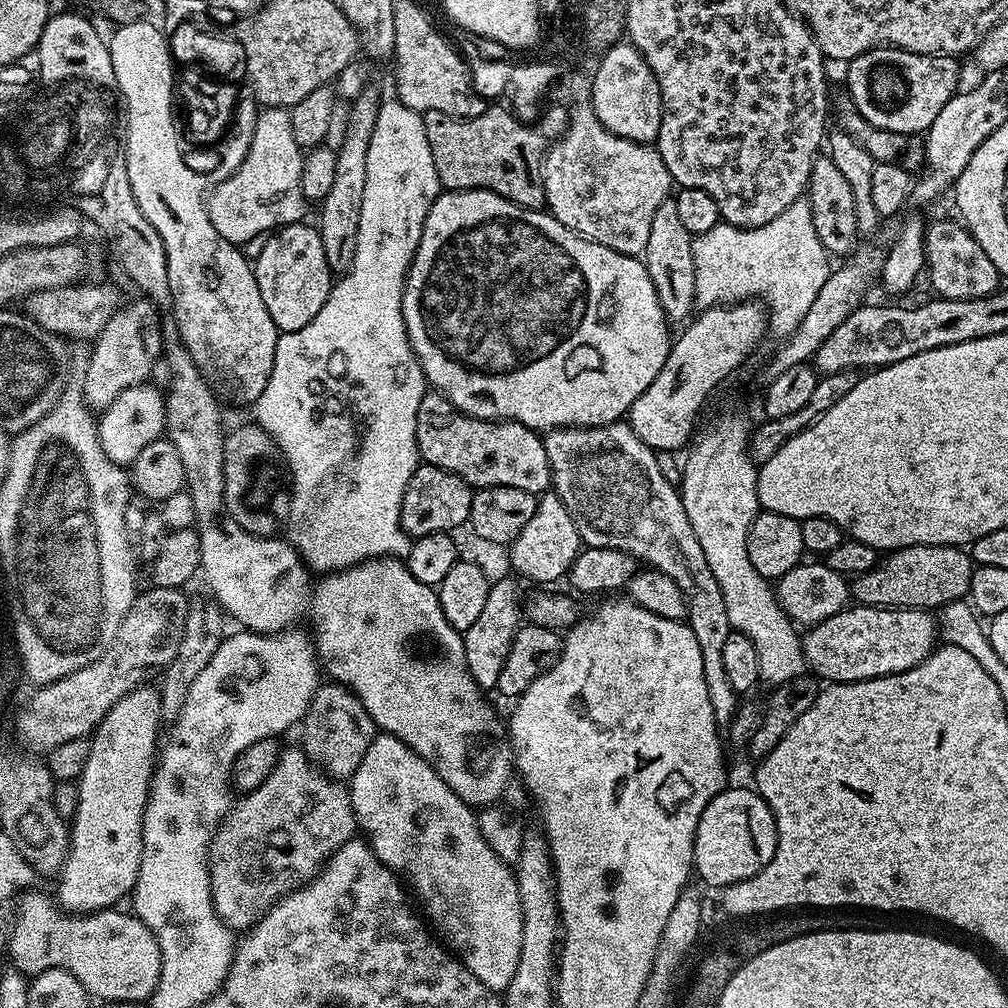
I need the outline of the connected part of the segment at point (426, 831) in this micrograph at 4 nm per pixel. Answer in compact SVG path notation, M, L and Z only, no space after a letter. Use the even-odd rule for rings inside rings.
M378 734L372 740L370 750L366 750L366 758L362 758L358 770L350 777L350 791L357 825L362 829L362 832L365 832L363 835L366 837L367 843L372 845L376 857L393 872L403 877L410 888L410 883L412 883L413 889L411 888L411 891L413 893L416 891L420 895L426 916L426 911L428 911L429 917L427 916L427 919L431 921L434 928L434 923L436 923L437 929L435 928L435 931L442 937L443 943L455 953L460 963L468 967L470 974L474 974L474 978L478 978L478 982L482 982L482 986L486 986L491 992L497 994L505 992L510 986L510 978L514 978L514 970L518 970L518 954L522 954L522 902L518 898L518 882L513 869L504 863L501 856L494 854L494 850L490 850L486 838L482 838L480 822L473 805L462 802L462 798L458 798L458 794L454 794L454 790L450 790L450 786L446 786L446 782L442 782L442 778L438 778L436 771L419 754L410 750L410 746L406 746L398 738L387 734Z

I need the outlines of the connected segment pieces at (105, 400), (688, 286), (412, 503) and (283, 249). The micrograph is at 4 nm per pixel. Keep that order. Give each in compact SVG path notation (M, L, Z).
M137 298L132 305L125 305L112 316L93 343L94 350L88 356L88 369L84 372L82 391L89 408L103 410L118 398L124 390L145 383L152 367L161 359L163 338L160 333L160 313L151 301Z
M675 199L664 200L662 206L658 206L658 214L654 214L654 222L650 222L650 242L646 242L642 259L650 274L650 282L656 287L664 315L672 322L687 321L696 308L693 239L680 220Z
M421 463L407 483L403 495L400 524L405 533L413 538L430 534L454 532L458 526L464 526L469 518L473 488L464 479L441 467Z
M308 222L288 224L269 235L264 242L256 260L254 256L262 302L266 302L266 310L270 310L270 318L274 318L280 332L302 330L302 326L310 323L314 314L322 310L334 283L334 273L328 269L319 231L313 225L311 228Z

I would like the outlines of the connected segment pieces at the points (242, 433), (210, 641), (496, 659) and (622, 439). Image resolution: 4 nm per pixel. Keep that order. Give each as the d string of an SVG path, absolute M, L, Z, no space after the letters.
M255 422L229 431L222 456L222 508L242 530L255 536L275 536L285 527L292 501L292 477L282 450Z
M211 598L193 599L189 603L184 623L184 637L180 639L180 645L174 658L169 662L168 667L163 669L161 676L164 677L161 678L160 684L158 683L160 718L165 725L175 724L178 714L186 702L186 694L190 694L190 686L194 683L194 678L198 678L199 672L206 667L206 662L210 662L210 658L214 658L214 650L218 650L218 646L224 641L226 635L224 620L226 621L225 613L220 605Z
M500 580L497 584L495 581L489 587L486 606L482 606L482 615L478 617L478 622L474 622L474 626L470 626L462 634L468 669L484 690L495 689L498 674L506 663L506 654L510 654L512 639L516 637L516 629L522 624L522 595L520 596L519 586L515 584L517 581L512 580Z
M626 422L603 424L601 428L553 428L543 433L546 446L546 458L550 458L552 471L551 491L570 510L574 526L578 526L581 541L590 548L617 548L629 552L637 561L646 563L655 571L664 572L674 578L688 602L686 623L692 629L694 638L698 638L698 650L702 650L702 678L706 678L706 694L710 694L710 706L714 706L714 718L717 725L728 726L736 718L738 711L738 693L730 686L726 678L726 669L722 662L722 645L732 633L730 618L726 618L726 602L722 590L698 546L694 526L686 518L686 506L682 502L677 485L668 481L666 473L660 469L661 457Z

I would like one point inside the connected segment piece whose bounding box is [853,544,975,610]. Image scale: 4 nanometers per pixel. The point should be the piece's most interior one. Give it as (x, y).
(944, 571)

